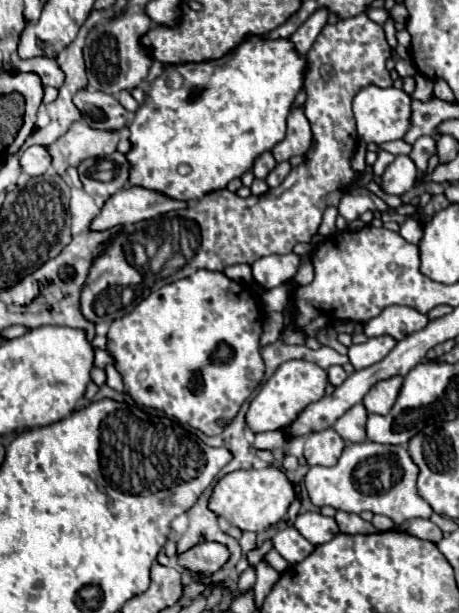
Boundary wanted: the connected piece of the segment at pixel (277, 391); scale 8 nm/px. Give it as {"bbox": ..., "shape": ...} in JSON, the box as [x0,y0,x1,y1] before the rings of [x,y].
{"bbox":[247,360,327,432],"shape":[[[307,360],[283,362],[277,368],[277,372],[265,382],[259,394],[253,398],[247,412],[247,426],[251,428],[251,432],[287,428],[311,402],[317,402],[319,398],[325,396],[325,386],[327,386],[327,372],[321,366],[315,366],[315,362]]]}

